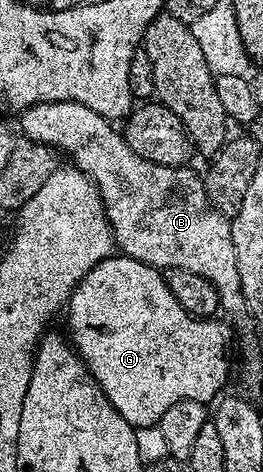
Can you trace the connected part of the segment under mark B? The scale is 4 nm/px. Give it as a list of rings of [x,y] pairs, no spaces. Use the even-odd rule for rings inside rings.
[[[43,101],[40,105],[23,110],[18,121],[26,140],[34,141],[36,145],[49,145],[60,154],[67,153],[71,160],[68,162],[86,173],[99,186],[103,208],[107,210],[107,222],[111,224],[111,236],[123,257],[132,257],[146,265],[154,265],[160,271],[194,271],[215,288],[222,312],[242,314],[246,310],[247,300],[243,298],[241,291],[241,275],[237,275],[237,255],[233,251],[231,221],[211,206],[198,172],[195,174],[191,167],[162,165],[141,159],[141,155],[134,153],[129,143],[125,143],[122,132],[112,122],[97,115],[97,111],[89,111],[89,107],[81,103]]]

